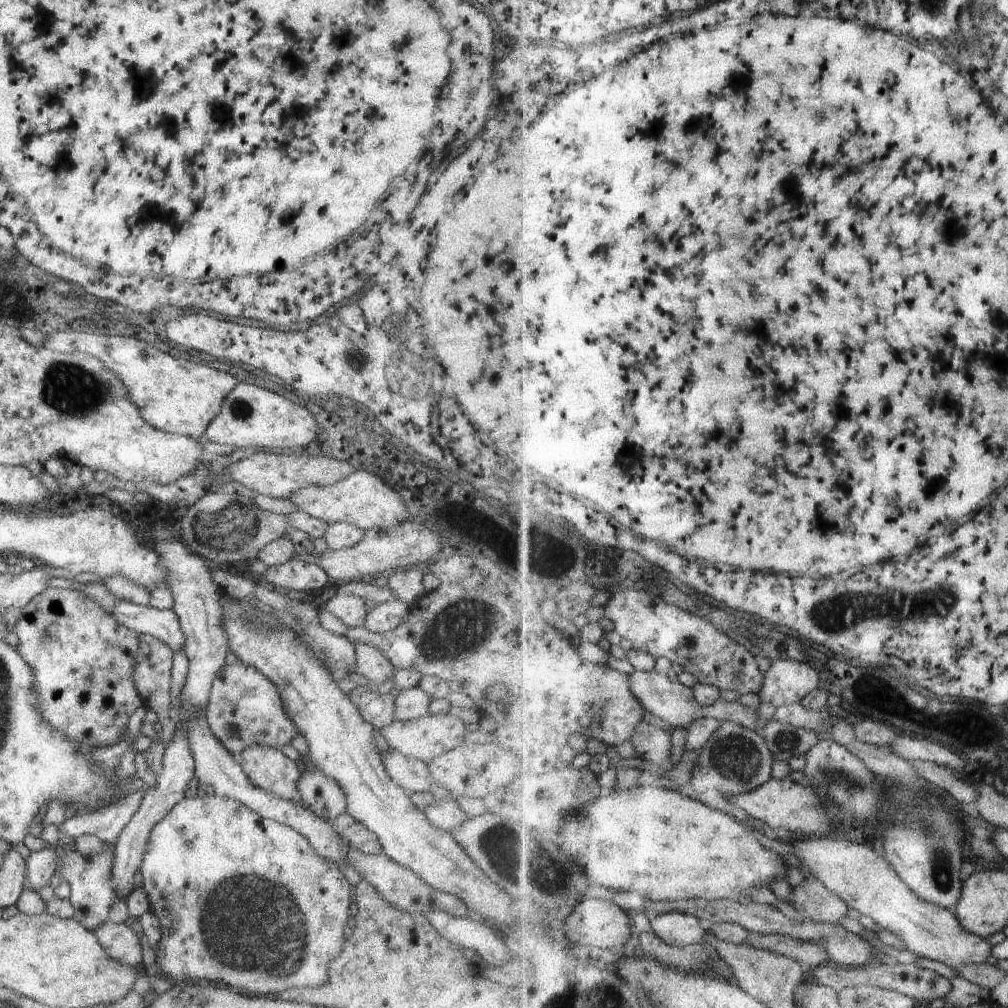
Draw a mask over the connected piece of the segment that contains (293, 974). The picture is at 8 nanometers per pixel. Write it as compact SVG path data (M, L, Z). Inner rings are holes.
M205 795L200 798L184 797L168 811L150 832L144 860L139 870L143 878L143 890L149 900L151 912L158 916L161 939L158 942L158 956L155 968L174 983L196 982L219 984L250 996L275 996L288 988L320 988L328 984L330 967L328 963L336 958L344 948L344 928L352 922L349 906L354 889L336 864L320 858L308 840L299 832L274 820L261 817L252 812L245 804L218 795Z

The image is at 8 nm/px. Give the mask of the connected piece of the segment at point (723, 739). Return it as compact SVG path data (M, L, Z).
M724 721L724 726L712 735L701 750L698 765L693 769L691 783L697 792L708 792L716 788L726 797L750 794L772 780L774 758L764 735L740 724Z

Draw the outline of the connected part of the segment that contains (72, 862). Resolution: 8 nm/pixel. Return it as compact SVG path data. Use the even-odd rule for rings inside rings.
M105 844L106 850L100 854L86 855L82 852L70 850L64 846L64 858L60 860L58 873L63 880L68 882L71 888L69 900L74 907L73 919L89 931L102 926L108 920L109 910L114 904L117 894L112 880L112 846Z

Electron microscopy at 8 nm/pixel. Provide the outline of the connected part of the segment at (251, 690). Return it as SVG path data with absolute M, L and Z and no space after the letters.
M240 660L236 664L225 664L216 674L208 698L205 712L208 726L219 744L232 755L250 748L252 744L280 749L284 744L290 744L299 733L296 724L284 712L282 699L272 681Z

